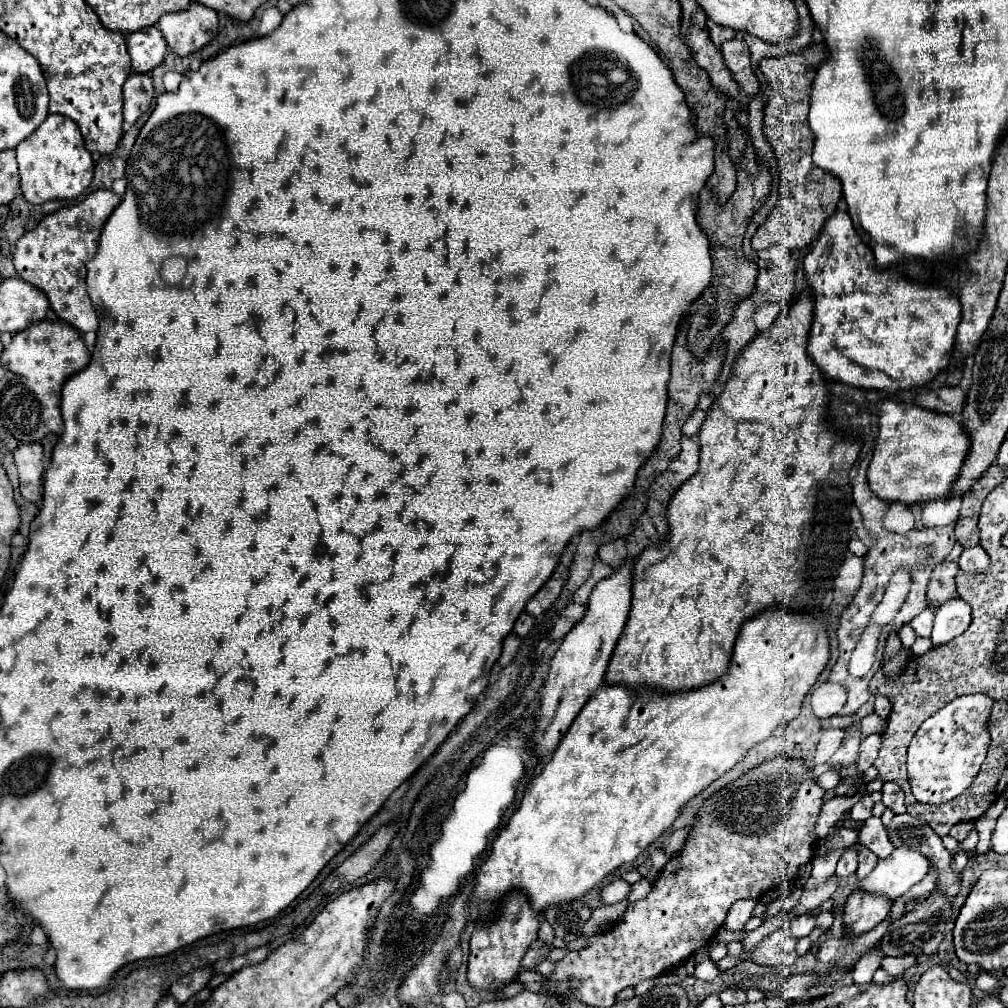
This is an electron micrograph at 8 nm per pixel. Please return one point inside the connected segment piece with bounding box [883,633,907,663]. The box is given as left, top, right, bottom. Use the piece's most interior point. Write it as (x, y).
(893, 645)

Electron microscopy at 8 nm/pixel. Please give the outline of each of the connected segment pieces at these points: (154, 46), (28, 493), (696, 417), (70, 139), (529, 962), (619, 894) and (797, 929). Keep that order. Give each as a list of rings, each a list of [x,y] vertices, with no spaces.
[[[151,25],[147,29],[139,29],[127,35],[127,51],[131,55],[133,71],[149,73],[151,69],[163,63],[167,43],[157,25]]]
[[[25,443],[13,451],[15,465],[19,469],[21,495],[37,503],[41,499],[41,479],[43,479],[43,447],[41,443]]]
[[[697,407],[697,409],[687,417],[687,421],[685,421],[685,425],[683,425],[683,435],[687,435],[687,437],[689,437],[689,435],[695,435],[695,433],[699,431],[703,419],[705,419],[705,411]]]
[[[49,115],[25,141],[17,147],[21,173],[21,191],[29,203],[45,203],[51,199],[75,199],[93,181],[93,159],[85,149],[83,137],[75,121],[63,115]]]
[[[537,939],[537,941],[533,941],[533,943],[529,945],[527,955],[523,957],[521,965],[523,965],[523,969],[535,969],[541,961],[547,959],[547,955],[549,955],[549,947],[547,947],[543,941]]]
[[[617,879],[613,883],[609,883],[603,891],[601,891],[601,901],[605,905],[613,905],[613,903],[619,903],[623,899],[627,899],[627,895],[631,893],[631,885],[623,879]]]
[[[805,913],[805,915],[799,915],[793,923],[791,923],[791,931],[793,931],[793,937],[795,939],[801,939],[801,937],[807,937],[815,927],[815,917],[811,913]]]

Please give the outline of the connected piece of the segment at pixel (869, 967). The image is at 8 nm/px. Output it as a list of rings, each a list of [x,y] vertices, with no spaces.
[[[873,947],[869,949],[853,967],[853,981],[861,987],[867,987],[873,979],[873,973],[879,969],[879,963],[881,963],[881,949],[879,947]]]

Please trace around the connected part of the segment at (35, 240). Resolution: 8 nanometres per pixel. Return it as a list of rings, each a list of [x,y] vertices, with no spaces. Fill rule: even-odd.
[[[97,189],[81,203],[45,215],[33,229],[25,231],[17,241],[13,263],[19,277],[41,289],[47,295],[51,309],[57,313],[57,317],[67,321],[81,333],[97,331],[99,325],[97,313],[91,305],[85,287],[85,263],[95,257],[101,229],[113,209],[119,205],[119,201],[121,197],[113,191]]]

